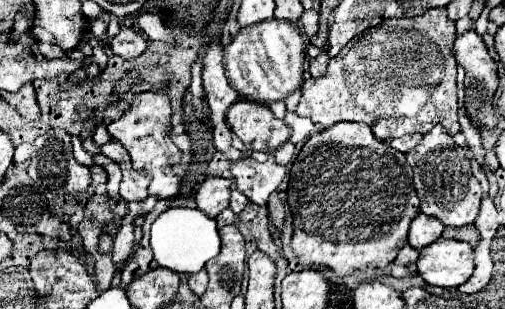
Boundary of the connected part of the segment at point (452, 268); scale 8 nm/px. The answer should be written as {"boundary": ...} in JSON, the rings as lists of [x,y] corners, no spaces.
{"boundary":[[[443,237],[429,247],[423,247],[417,259],[419,275],[429,285],[437,287],[459,287],[471,277],[473,267],[471,245]]]}

